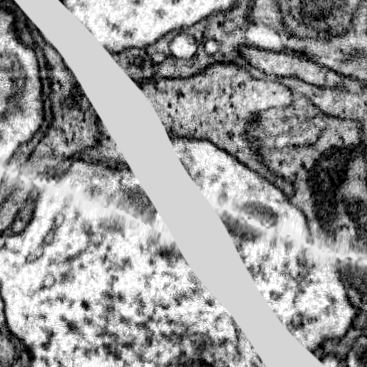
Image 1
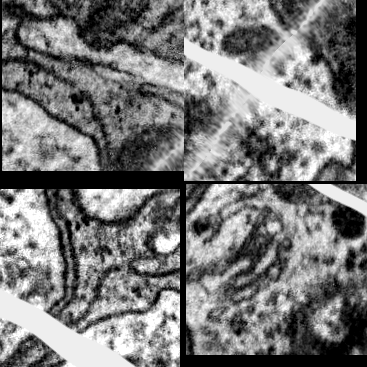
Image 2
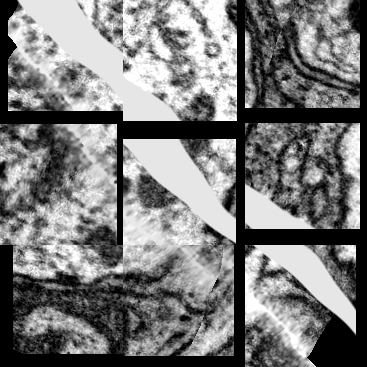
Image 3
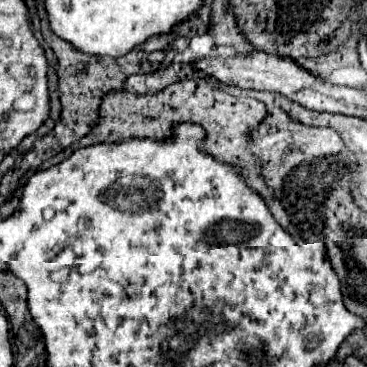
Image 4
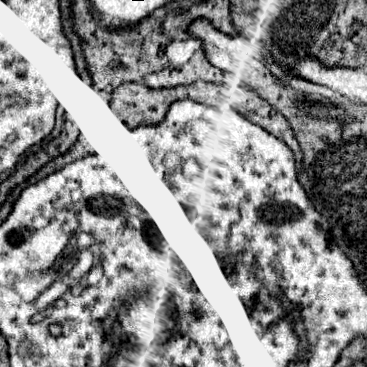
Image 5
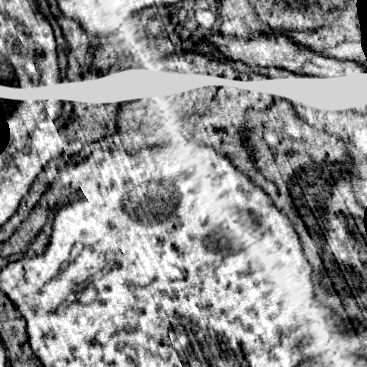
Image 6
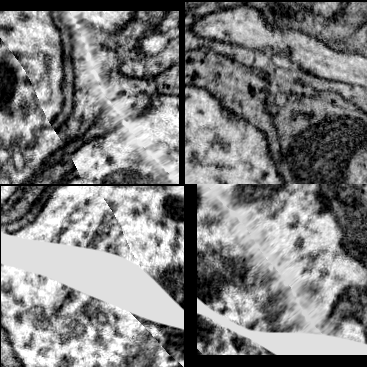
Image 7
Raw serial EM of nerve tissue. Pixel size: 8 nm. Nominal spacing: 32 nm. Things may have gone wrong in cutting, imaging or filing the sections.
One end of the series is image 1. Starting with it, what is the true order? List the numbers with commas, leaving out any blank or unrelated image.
1, 6, 4, 3, 7, 2, 5

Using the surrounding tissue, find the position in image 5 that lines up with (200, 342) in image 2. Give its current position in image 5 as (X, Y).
(19, 346)

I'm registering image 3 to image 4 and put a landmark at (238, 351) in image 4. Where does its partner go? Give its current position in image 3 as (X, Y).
(9, 165)

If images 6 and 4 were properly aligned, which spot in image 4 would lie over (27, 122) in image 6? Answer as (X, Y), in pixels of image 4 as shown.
(2, 100)

